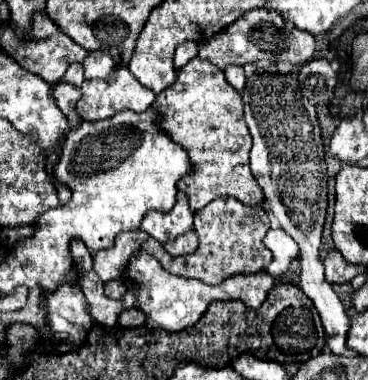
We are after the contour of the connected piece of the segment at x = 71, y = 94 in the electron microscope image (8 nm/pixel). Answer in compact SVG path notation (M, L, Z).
M60 82L60 84L56 84L56 88L52 88L52 98L58 104L58 108L68 116L70 124L76 126L80 122L78 114L76 114L76 102L80 100L80 88Z

